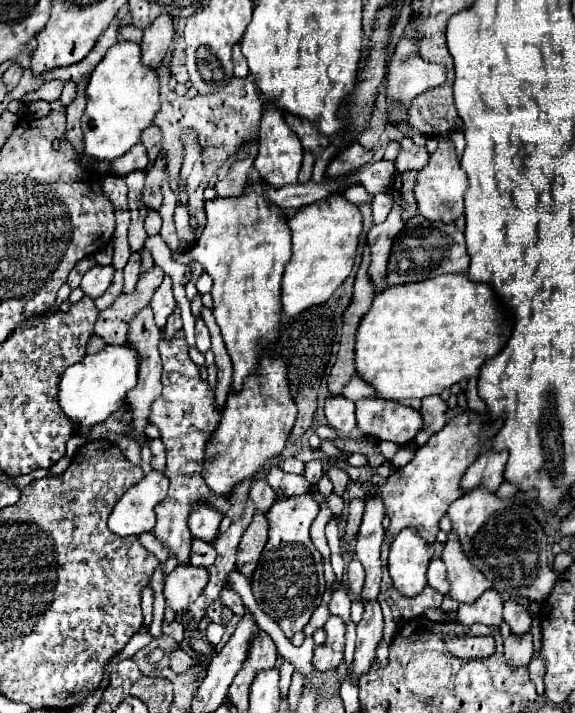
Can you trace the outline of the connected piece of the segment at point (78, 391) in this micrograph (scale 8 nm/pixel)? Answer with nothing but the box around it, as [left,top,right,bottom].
[58,342,142,436]

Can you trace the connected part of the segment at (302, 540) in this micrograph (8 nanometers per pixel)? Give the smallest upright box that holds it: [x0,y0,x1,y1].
[252,494,326,640]

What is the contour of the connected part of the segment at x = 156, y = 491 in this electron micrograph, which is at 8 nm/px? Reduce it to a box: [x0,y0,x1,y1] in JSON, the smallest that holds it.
[108,472,168,536]

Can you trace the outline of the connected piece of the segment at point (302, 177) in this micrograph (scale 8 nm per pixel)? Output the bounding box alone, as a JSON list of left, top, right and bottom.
[298,152,316,183]

